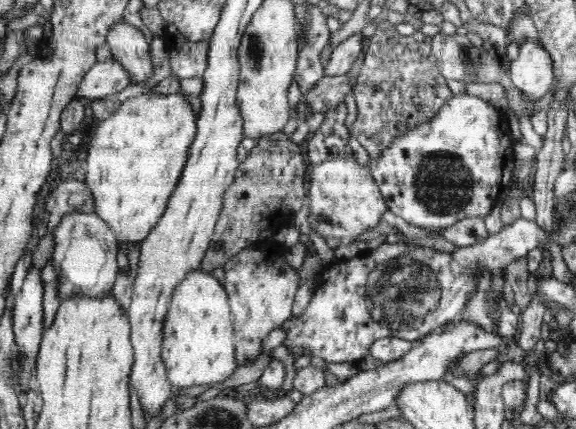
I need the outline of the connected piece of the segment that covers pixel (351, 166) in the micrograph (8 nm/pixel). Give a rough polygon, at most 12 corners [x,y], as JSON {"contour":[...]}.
{"contour":[[324,159],[306,173],[310,229],[355,240],[387,210],[369,166]]}

